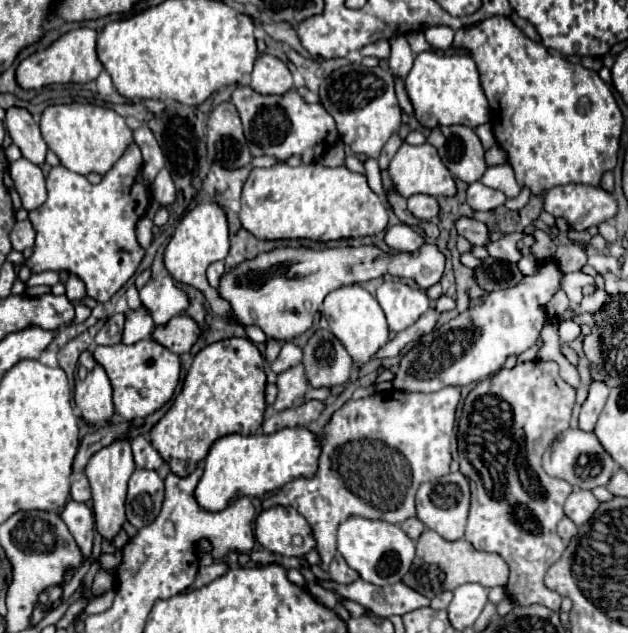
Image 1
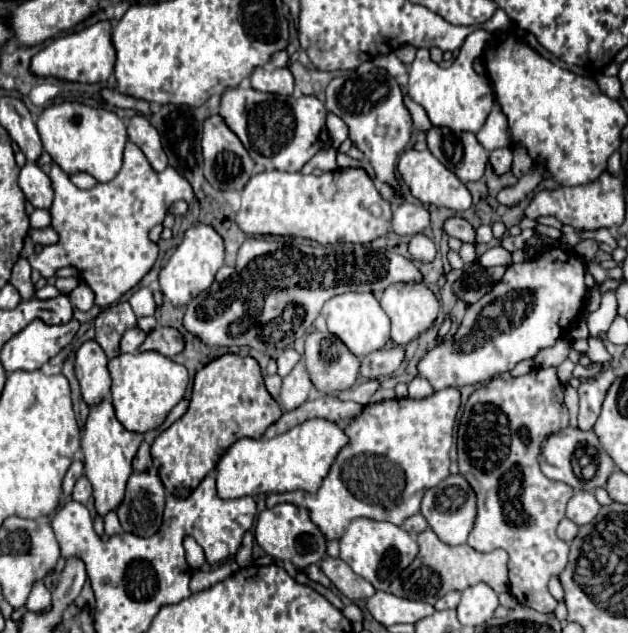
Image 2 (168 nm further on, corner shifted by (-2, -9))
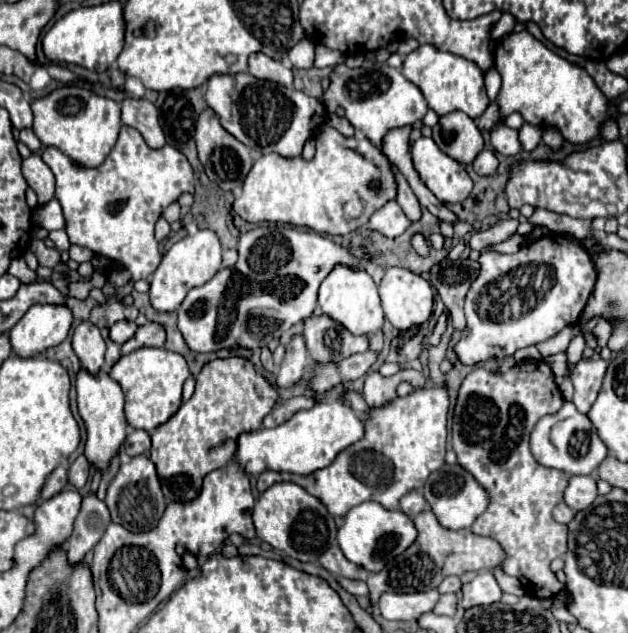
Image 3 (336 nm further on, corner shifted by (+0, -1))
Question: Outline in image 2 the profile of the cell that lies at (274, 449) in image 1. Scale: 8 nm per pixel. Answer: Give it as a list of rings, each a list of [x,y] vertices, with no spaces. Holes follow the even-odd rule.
[[[307,419],[273,439],[239,439],[227,449],[217,465],[217,493],[223,499],[295,489],[315,493],[347,441],[345,431],[329,419]]]

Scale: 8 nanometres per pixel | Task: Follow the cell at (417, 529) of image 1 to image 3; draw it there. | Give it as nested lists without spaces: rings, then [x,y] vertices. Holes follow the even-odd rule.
[[[411,491],[411,493],[407,493],[407,495],[401,499],[401,511],[403,511],[407,517],[411,517],[411,519],[415,519],[417,513],[427,511],[427,509],[429,509],[429,505],[427,505],[427,501],[423,499],[423,495],[421,495],[419,491]]]

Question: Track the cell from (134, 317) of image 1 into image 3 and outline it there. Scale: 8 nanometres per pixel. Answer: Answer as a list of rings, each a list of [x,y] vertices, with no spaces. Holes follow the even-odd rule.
[[[119,321],[111,327],[109,331],[109,337],[117,343],[117,345],[123,345],[125,341],[129,341],[133,337],[133,333],[137,331],[137,323],[135,321]]]

